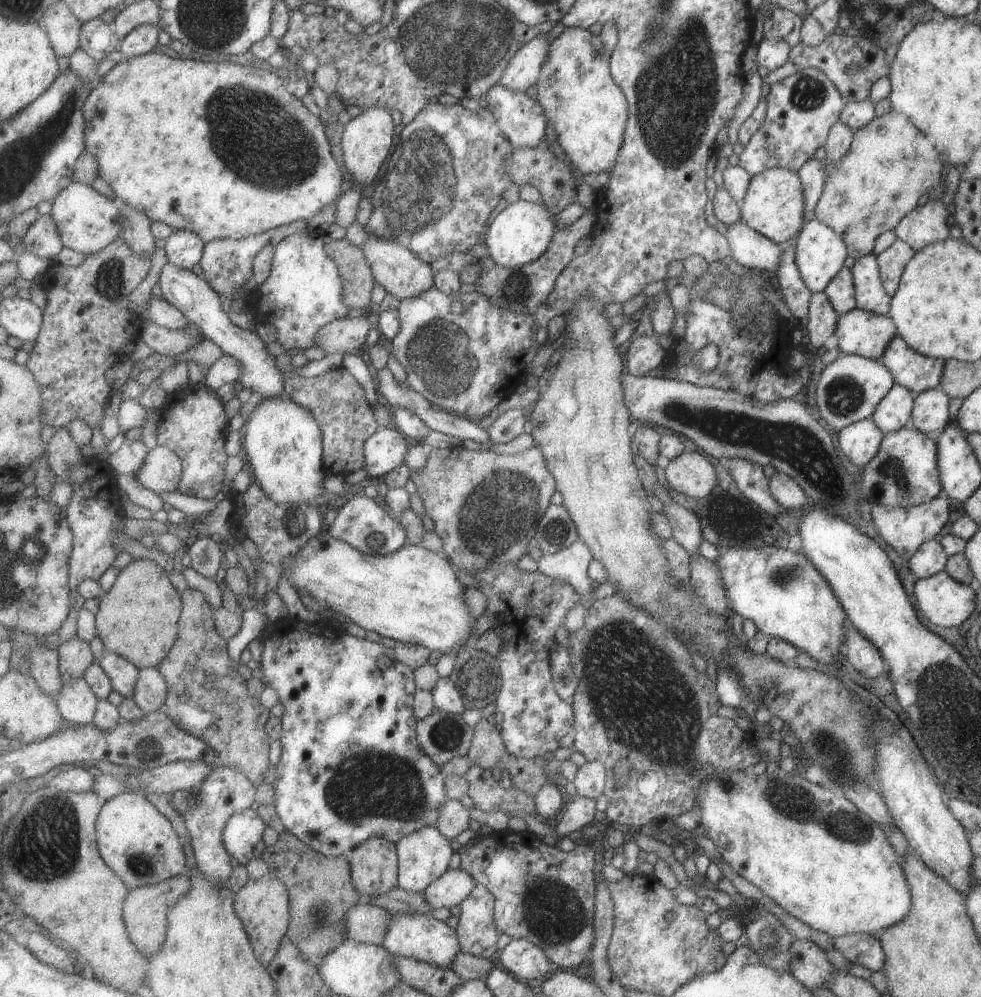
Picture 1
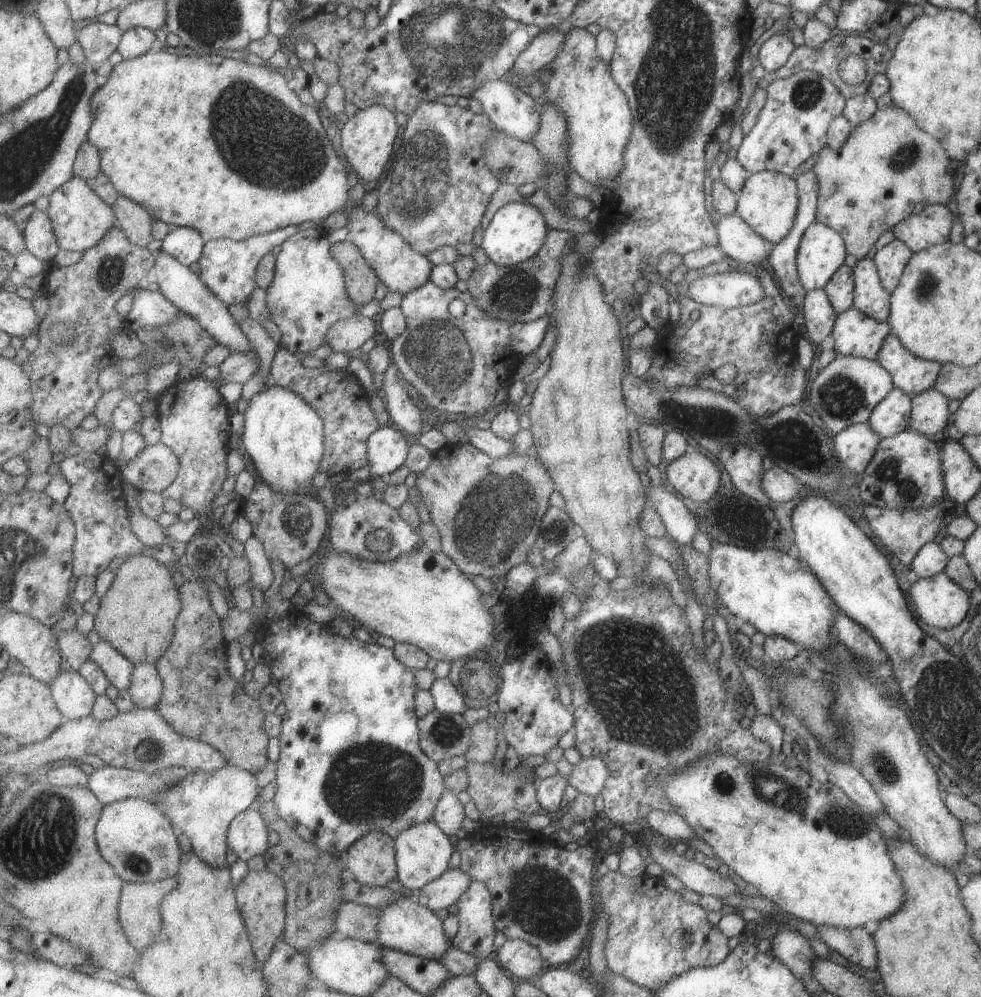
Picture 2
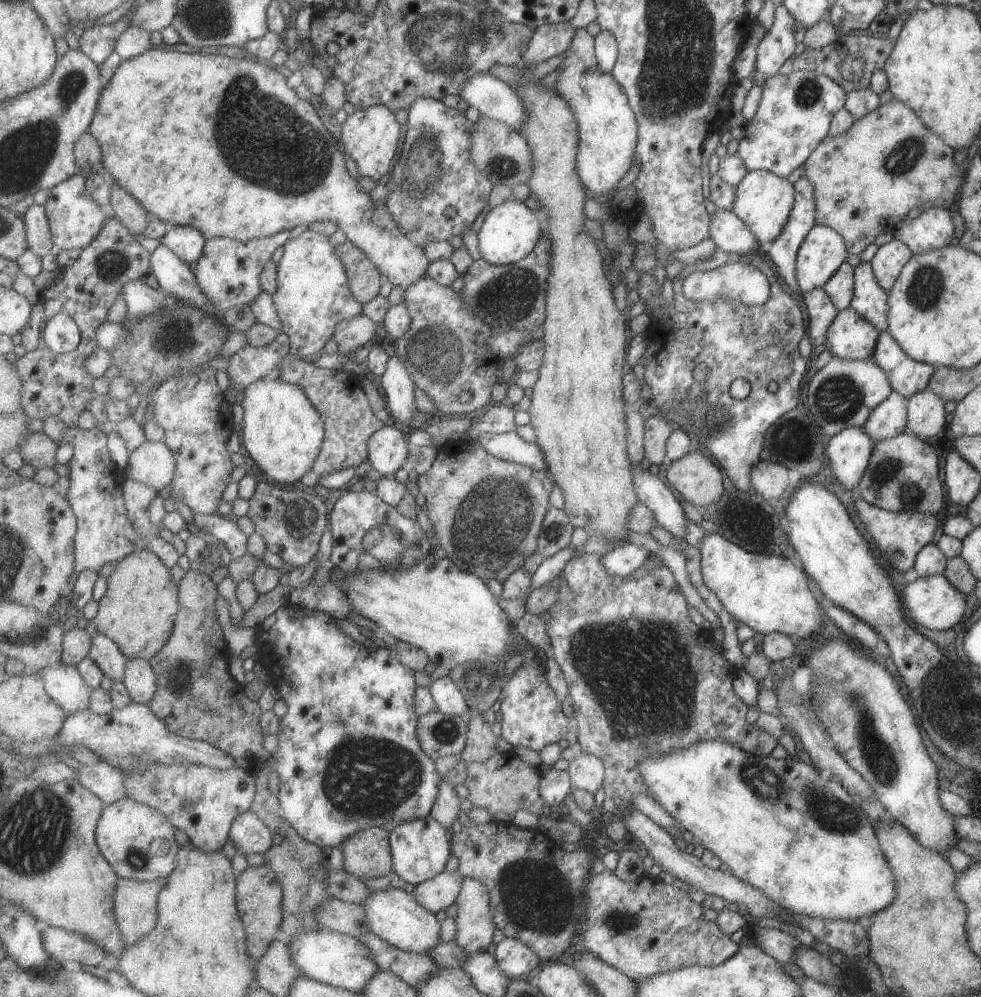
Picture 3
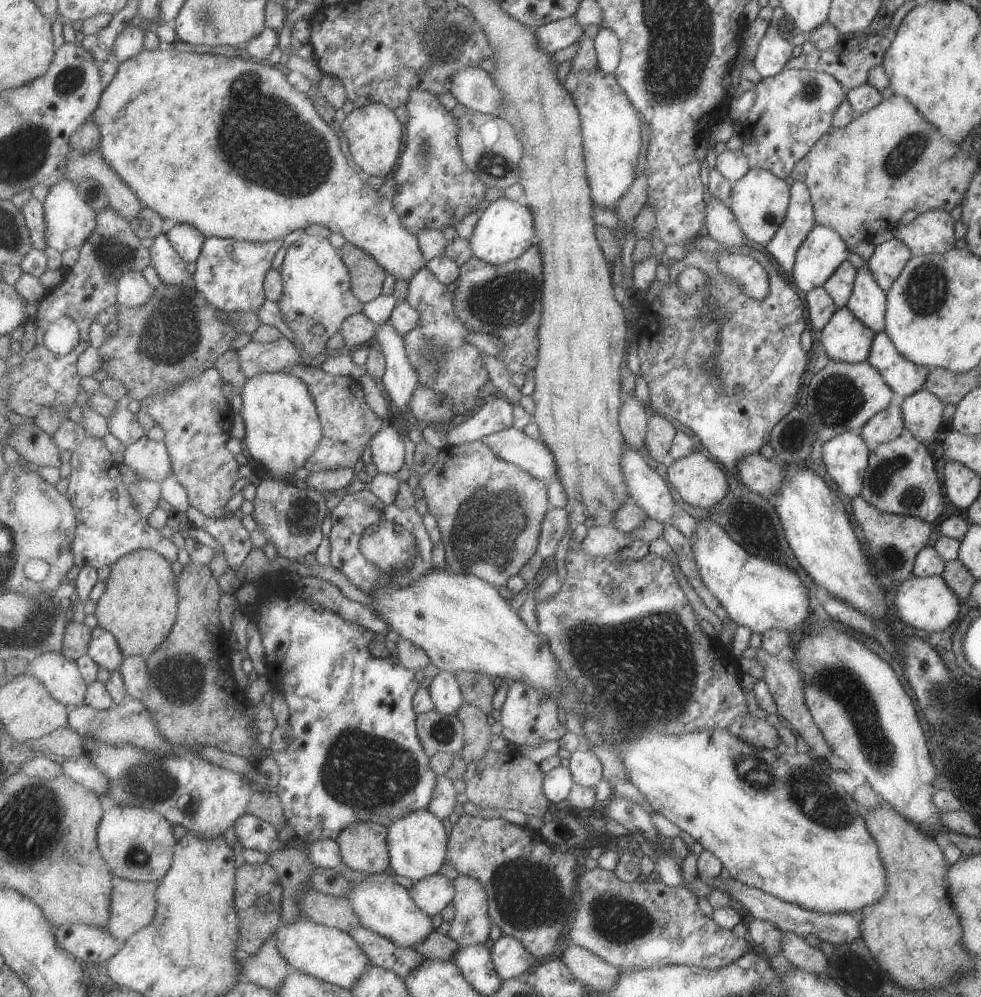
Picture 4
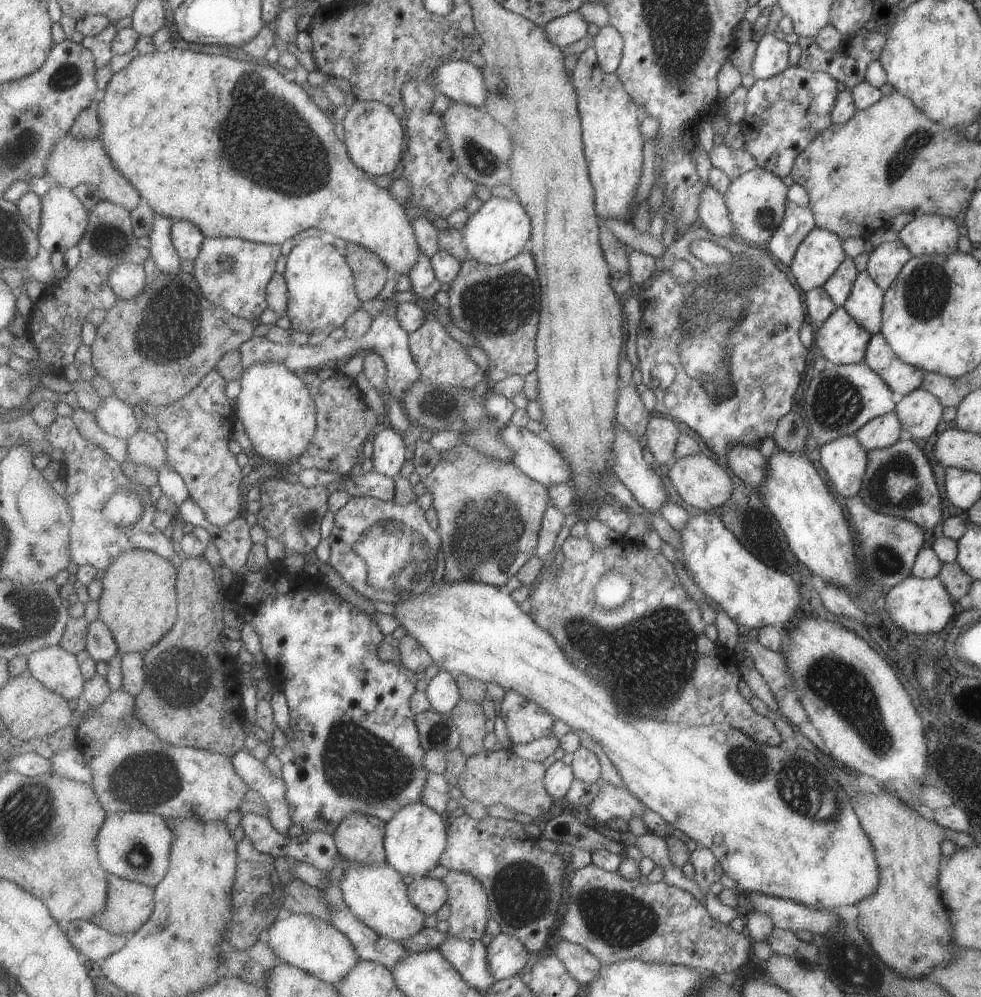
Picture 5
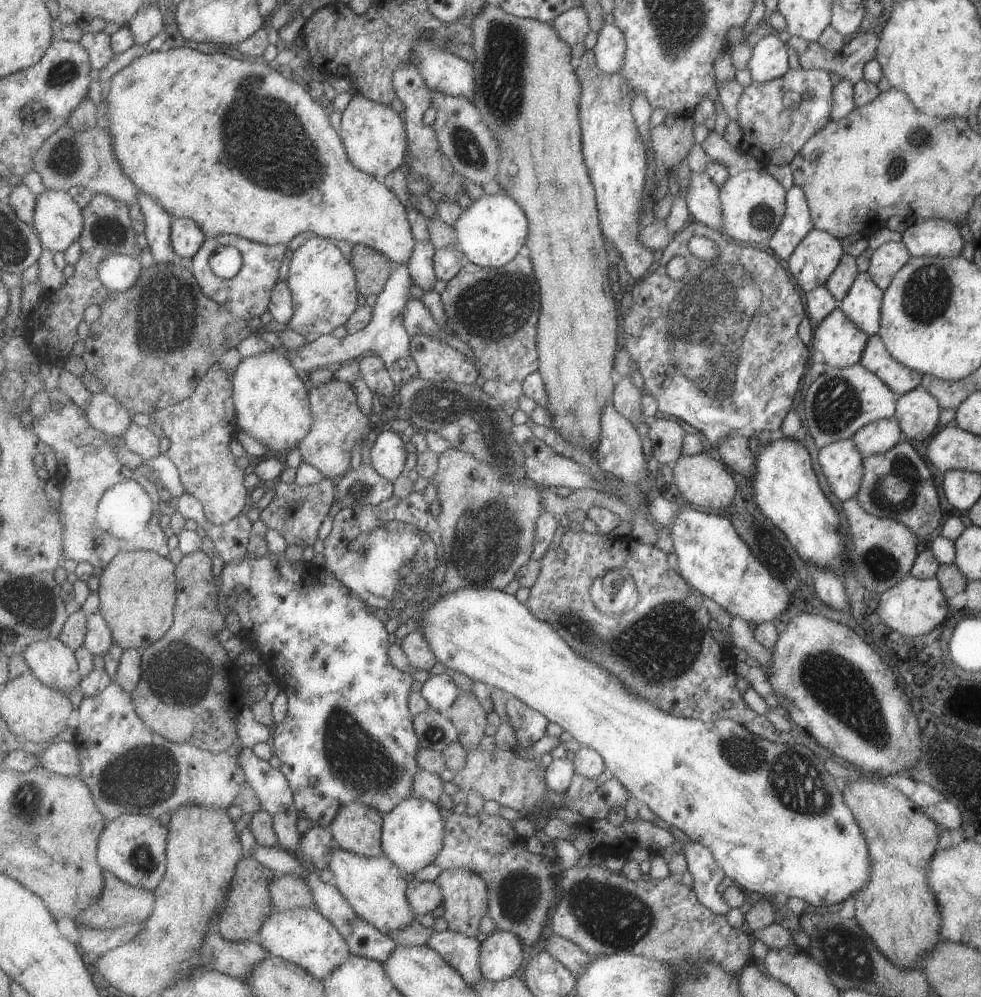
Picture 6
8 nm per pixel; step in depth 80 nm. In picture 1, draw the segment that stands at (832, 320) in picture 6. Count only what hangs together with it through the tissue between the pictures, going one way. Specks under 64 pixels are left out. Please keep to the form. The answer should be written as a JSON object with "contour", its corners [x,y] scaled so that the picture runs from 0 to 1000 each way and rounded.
{"contour":[[[873,308],[853,317],[849,335],[856,354],[894,362],[904,343],[913,337],[913,331],[906,317],[888,315]]]}

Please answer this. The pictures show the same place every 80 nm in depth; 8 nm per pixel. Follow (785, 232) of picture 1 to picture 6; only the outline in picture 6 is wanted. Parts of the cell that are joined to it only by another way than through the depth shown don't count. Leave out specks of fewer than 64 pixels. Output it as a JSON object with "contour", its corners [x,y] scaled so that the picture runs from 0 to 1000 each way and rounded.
{"contour":[[[778,169],[753,172],[744,176],[732,189],[735,206],[735,233],[755,243],[776,243],[784,241],[792,231],[799,216],[799,197],[801,191]]]}

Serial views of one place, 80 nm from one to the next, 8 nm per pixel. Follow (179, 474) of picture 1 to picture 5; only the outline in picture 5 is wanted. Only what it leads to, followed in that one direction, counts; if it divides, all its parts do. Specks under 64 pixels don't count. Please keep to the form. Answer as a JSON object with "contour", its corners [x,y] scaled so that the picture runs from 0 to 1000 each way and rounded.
{"contour":[[[143,431],[131,440],[130,461],[157,470],[161,475],[171,466],[170,447],[166,447],[160,437]]]}

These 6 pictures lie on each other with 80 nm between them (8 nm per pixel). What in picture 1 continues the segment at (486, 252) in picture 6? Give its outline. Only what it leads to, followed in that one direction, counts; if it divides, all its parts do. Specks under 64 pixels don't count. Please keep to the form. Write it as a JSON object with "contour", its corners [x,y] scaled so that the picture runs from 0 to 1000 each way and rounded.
{"contour":[[[534,203],[517,207],[502,223],[494,244],[498,256],[513,268],[528,269],[549,261],[558,254],[566,233],[570,230],[567,219],[555,204]]]}

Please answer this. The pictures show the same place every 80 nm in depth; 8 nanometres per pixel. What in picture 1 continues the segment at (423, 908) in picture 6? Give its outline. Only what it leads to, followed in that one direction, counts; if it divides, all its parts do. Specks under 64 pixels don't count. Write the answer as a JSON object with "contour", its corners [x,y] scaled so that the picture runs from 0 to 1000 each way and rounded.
{"contour":[[[467,871],[452,877],[452,880],[443,883],[431,897],[439,911],[459,912],[464,908],[469,909],[472,903],[479,901],[484,889],[487,889],[484,881],[478,875]]]}

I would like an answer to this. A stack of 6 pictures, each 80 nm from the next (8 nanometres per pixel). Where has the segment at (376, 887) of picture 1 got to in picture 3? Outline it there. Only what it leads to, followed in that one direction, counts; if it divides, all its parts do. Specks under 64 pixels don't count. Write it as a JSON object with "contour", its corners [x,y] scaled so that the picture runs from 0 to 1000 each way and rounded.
{"contour":[[[389,829],[368,832],[350,845],[352,874],[366,882],[388,881],[402,875],[398,835]]]}

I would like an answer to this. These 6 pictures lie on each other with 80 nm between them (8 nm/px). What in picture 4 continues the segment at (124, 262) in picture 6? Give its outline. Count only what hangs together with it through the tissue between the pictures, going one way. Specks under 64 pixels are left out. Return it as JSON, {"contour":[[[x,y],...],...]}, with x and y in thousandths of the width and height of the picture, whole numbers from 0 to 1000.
{"contour":[[[134,272],[121,279],[120,292],[120,304],[136,309],[149,306],[159,294],[144,272]]]}

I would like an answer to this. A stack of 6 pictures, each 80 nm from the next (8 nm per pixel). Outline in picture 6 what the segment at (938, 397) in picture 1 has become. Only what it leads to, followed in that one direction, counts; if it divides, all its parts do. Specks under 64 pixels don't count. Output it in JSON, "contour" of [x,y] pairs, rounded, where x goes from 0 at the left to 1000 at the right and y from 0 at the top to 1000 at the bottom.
{"contour":[[[935,387],[916,397],[910,418],[926,441],[943,441],[957,424],[958,413],[953,399]]]}

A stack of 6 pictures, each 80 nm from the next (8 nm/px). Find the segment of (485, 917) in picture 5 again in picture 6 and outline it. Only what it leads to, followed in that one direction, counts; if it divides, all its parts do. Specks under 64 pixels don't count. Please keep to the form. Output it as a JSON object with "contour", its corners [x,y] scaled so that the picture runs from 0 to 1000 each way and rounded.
{"contour":[[[453,872],[444,884],[451,889],[453,897],[452,921],[457,926],[456,931],[477,940],[491,941],[488,929],[492,919],[497,918],[499,912],[499,893],[496,884],[480,872]]]}

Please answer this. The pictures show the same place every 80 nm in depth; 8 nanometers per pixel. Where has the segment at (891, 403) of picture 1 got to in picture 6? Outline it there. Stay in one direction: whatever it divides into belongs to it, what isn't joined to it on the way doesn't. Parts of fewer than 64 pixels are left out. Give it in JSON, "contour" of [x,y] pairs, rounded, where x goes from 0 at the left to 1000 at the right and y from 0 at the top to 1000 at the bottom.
{"contour":[[[908,418],[885,423],[869,437],[869,440],[877,456],[881,458],[906,451],[916,441],[916,435],[918,430],[915,423]]]}

